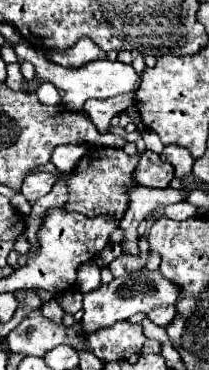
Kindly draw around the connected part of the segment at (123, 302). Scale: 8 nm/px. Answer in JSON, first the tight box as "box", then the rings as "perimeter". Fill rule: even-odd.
{"box":[83,270,179,332],"perimeter":[[[137,270],[131,276],[121,276],[111,280],[105,286],[99,286],[93,292],[87,292],[83,298],[83,328],[85,332],[95,332],[99,328],[111,326],[119,320],[127,320],[135,312],[147,314],[147,318],[157,324],[167,328],[175,314],[177,314],[177,298],[179,298],[179,286],[171,280],[167,280],[159,270],[147,272],[147,270]]]}

